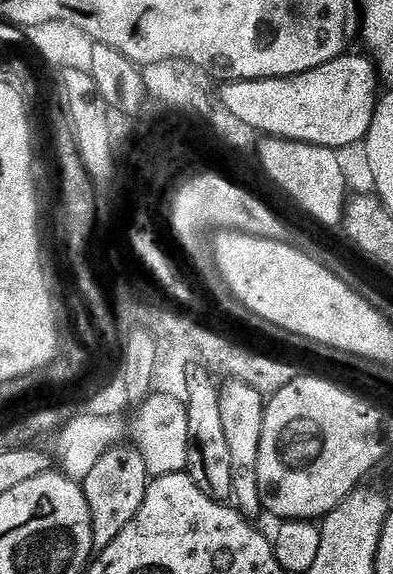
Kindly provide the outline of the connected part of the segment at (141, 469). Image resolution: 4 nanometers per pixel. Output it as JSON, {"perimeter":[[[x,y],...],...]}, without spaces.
{"perimeter":[[[128,443],[111,447],[98,459],[94,468],[90,469],[90,473],[82,480],[82,486],[90,506],[92,544],[95,550],[108,548],[110,542],[133,520],[134,514],[138,513],[145,500],[149,482],[150,476],[140,451]]]}

